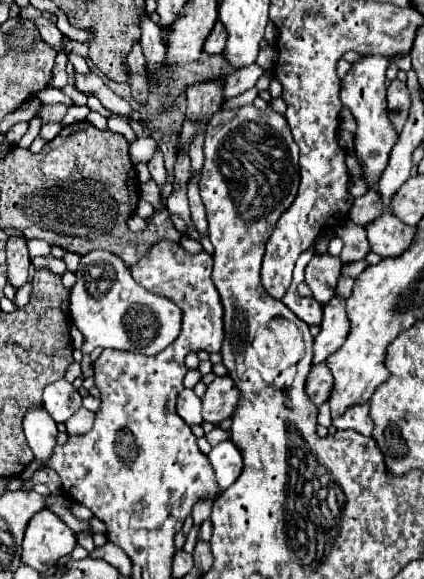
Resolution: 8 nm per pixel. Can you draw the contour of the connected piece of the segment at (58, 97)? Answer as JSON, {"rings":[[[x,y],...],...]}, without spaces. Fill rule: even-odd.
{"rings":[[[47,87],[45,91],[41,91],[39,99],[41,99],[41,103],[47,103],[47,105],[53,105],[53,103],[67,103],[67,105],[71,105],[71,99],[67,99],[67,97],[65,97],[59,89],[55,89],[55,87]]]}

